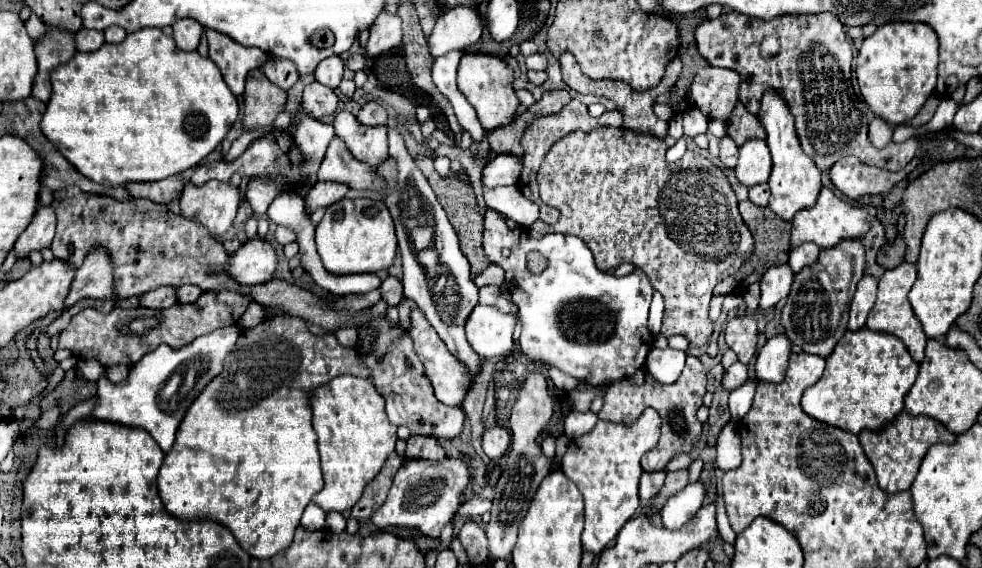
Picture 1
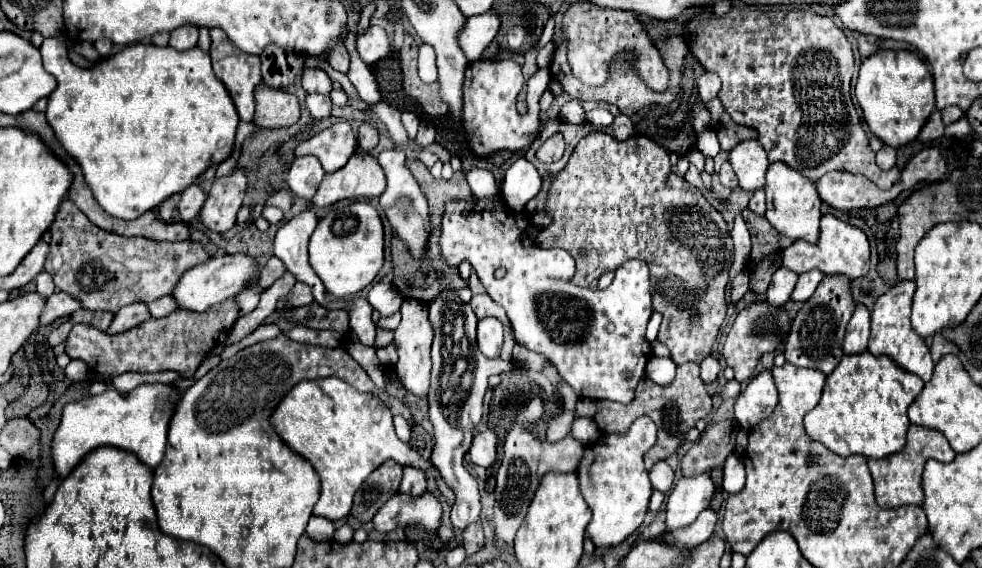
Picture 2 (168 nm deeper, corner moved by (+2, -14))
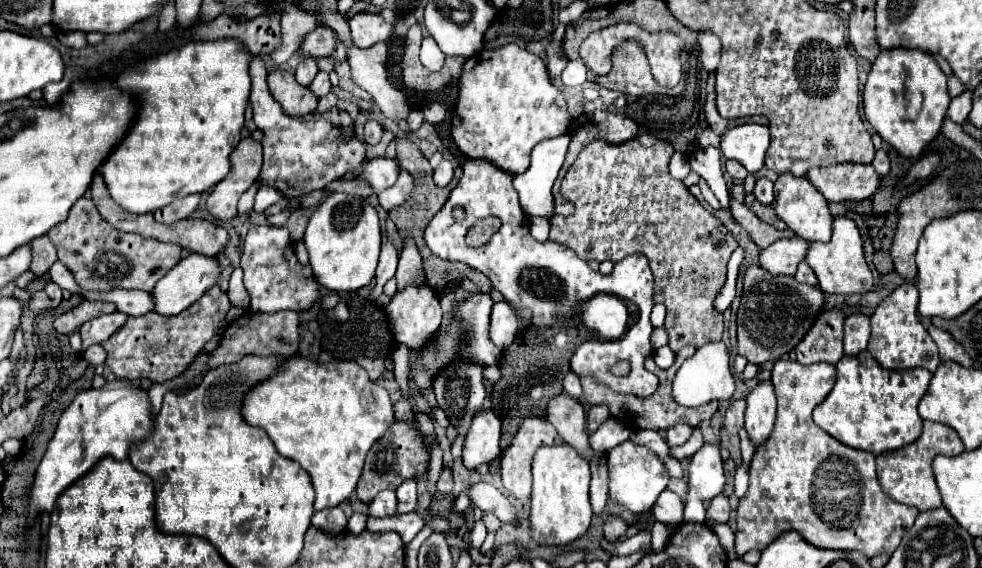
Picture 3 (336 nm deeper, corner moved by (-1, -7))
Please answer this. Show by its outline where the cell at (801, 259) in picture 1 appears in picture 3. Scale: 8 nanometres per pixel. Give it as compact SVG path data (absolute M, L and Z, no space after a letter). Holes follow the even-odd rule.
M804 262L798 266L796 280L798 280L798 282L804 282L804 284L808 284L808 286L818 286L818 280L816 280L816 276L814 276L814 270L812 270L808 264L804 264Z

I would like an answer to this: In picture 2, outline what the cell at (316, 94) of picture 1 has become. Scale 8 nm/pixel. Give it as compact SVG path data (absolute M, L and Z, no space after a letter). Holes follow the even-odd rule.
M311 93L311 95L307 95L305 103L307 103L307 109L311 111L313 119L317 119L317 121L323 121L323 119L327 119L331 115L333 103L331 103L331 97L329 95Z

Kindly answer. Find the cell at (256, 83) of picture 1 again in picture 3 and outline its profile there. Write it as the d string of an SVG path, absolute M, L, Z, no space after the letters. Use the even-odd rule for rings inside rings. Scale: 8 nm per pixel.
M284 70L270 72L268 88L274 100L278 100L282 110L288 112L288 116L292 118L312 114L318 106L318 98L308 88L300 86L290 72L284 72Z

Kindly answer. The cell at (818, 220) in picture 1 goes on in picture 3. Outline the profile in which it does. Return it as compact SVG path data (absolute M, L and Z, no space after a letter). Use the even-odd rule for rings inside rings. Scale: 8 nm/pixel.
M836 216L832 222L832 238L828 244L822 242L810 242L808 252L804 262L816 272L818 278L818 288L822 292L830 294L862 294L870 292L872 288L872 272L866 264L864 258L864 248L862 248L862 236L854 220L846 216Z

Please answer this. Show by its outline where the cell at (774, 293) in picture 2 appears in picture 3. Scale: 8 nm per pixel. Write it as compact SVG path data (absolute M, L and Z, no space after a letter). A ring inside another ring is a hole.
M804 238L776 240L772 246L760 250L760 266L774 276L794 276L798 264L806 256L808 242Z

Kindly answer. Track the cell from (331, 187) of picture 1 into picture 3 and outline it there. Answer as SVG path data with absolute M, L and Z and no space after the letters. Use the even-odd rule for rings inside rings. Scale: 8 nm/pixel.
M372 158L366 162L364 172L352 180L364 180L374 190L374 194L380 194L382 190L390 188L396 182L398 172L400 172L400 168L398 168L396 160Z

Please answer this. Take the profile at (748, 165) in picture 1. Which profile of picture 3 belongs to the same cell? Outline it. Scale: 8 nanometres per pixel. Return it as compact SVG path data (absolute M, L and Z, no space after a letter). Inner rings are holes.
M742 124L734 126L722 136L720 150L726 158L738 160L750 174L764 168L766 150L770 146L770 134L766 126Z

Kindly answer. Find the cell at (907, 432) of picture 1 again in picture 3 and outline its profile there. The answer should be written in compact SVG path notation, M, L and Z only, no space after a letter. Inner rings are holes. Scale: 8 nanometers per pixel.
M924 420L924 428L922 434L916 442L900 448L900 450L892 450L892 452L882 452L876 456L876 468L878 468L878 480L882 490L892 496L892 500L906 504L906 506L914 506L920 512L924 510L934 510L942 506L942 498L940 492L936 488L934 482L934 474L932 474L932 458L938 454L946 454L946 456L958 456L964 452L964 444L958 438L956 430L952 430L946 424L940 422L930 422Z

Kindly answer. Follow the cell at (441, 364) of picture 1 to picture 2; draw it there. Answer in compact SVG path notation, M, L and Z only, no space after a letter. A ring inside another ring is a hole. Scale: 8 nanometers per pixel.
M405 297L401 303L401 315L403 319L399 327L393 331L393 343L399 353L397 373L409 391L413 391L417 397L427 397L431 377L431 343L433 343L433 325L429 321L429 307L419 299Z

